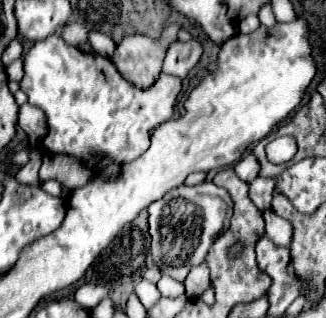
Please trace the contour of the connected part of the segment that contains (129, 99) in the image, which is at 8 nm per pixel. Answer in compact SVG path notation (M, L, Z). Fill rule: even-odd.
M49 36L49 40L33 44L23 64L25 64L25 76L21 80L21 90L27 94L31 106L37 106L45 112L49 126L43 138L43 150L47 150L49 154L75 156L83 164L99 156L127 164L137 156L141 156L145 148L149 148L151 130L171 120L173 106L181 90L181 80L169 74L161 74L151 88L137 88L129 84L117 72L117 68L113 68L113 62L109 58L103 58L95 52L81 52L71 44L65 44L61 36Z

